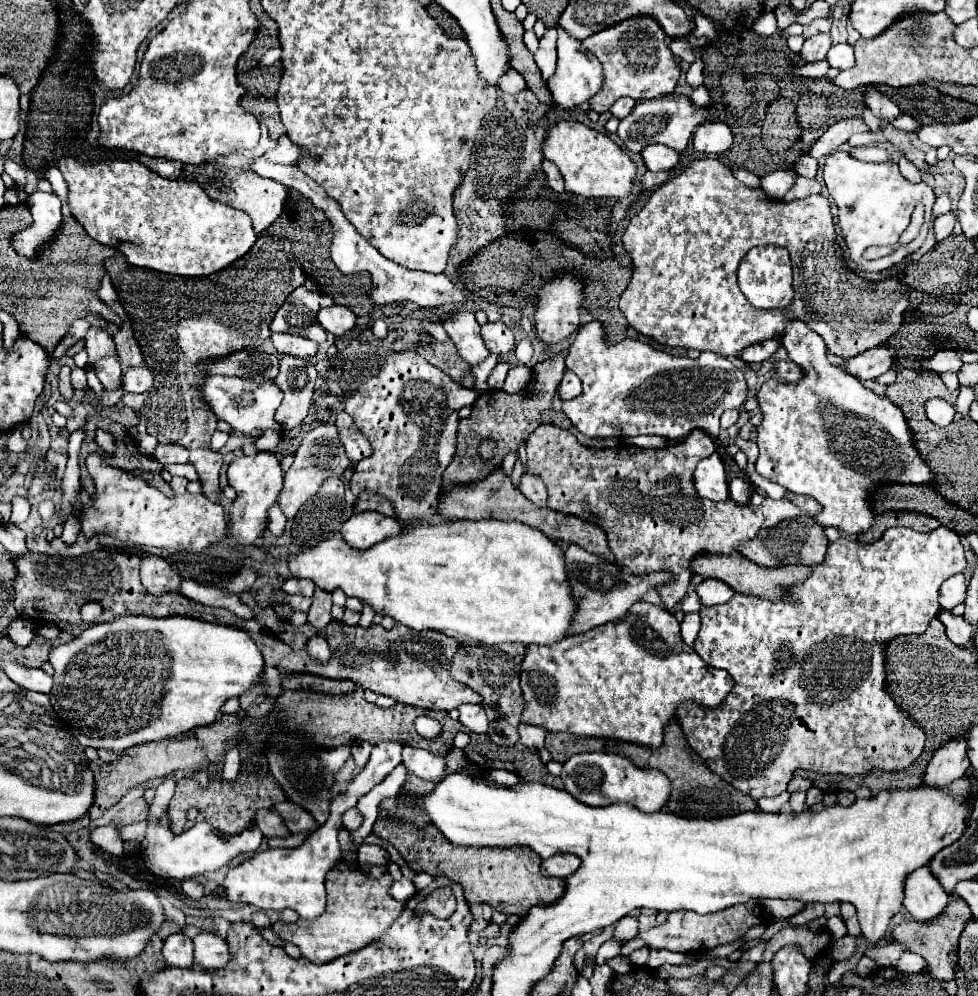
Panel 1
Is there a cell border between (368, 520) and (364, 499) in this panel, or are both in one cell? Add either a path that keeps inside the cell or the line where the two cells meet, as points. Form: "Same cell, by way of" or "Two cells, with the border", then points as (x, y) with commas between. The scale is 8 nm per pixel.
Two cells, with the border (355, 513), (360, 513), (369, 510), (378, 511), (379, 513), (383, 513), (383, 515), (388, 515), (389, 517), (394, 516)

